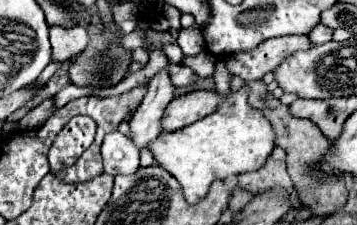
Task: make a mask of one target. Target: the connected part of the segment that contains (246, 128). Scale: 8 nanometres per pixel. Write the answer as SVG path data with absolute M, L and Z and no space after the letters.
M217 60L213 79L216 91L223 99L220 108L198 122L184 126L182 130L160 132L160 138L156 138L152 146L148 146L154 162L180 182L184 200L188 200L188 204L200 202L214 180L224 180L232 174L258 170L276 146L274 130L264 114L246 104L246 92L232 92L230 89L232 77L225 60Z

